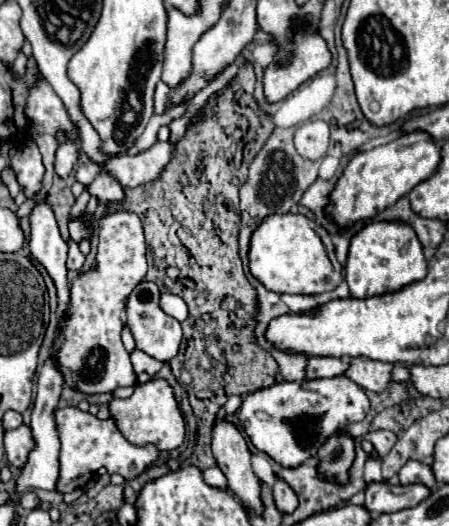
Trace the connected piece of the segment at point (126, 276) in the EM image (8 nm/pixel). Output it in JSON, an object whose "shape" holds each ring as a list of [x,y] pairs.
{"shape":[[[109,212],[97,228],[97,268],[81,272],[71,280],[71,316],[59,324],[63,330],[57,338],[57,360],[65,382],[85,394],[113,392],[121,386],[135,384],[129,352],[121,342],[121,328],[127,322],[125,298],[147,272],[143,226],[133,212]]]}

